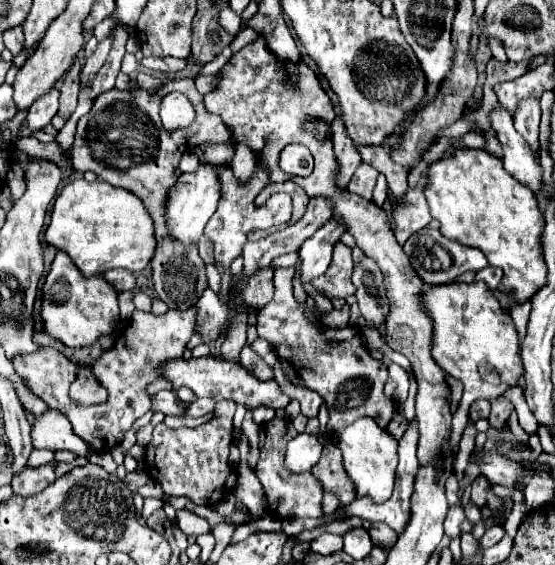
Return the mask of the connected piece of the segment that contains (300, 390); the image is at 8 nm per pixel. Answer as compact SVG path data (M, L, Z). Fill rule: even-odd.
M279 361L274 366L274 378L284 394L290 397L290 399L296 399L300 403L300 409L302 409L302 413L308 419L312 419L312 417L318 415L318 409L322 405L322 397L316 391L310 391L306 387L300 387L300 385L290 383L285 378Z

